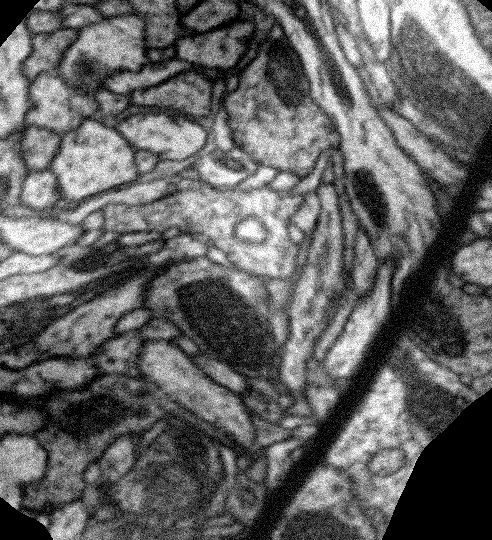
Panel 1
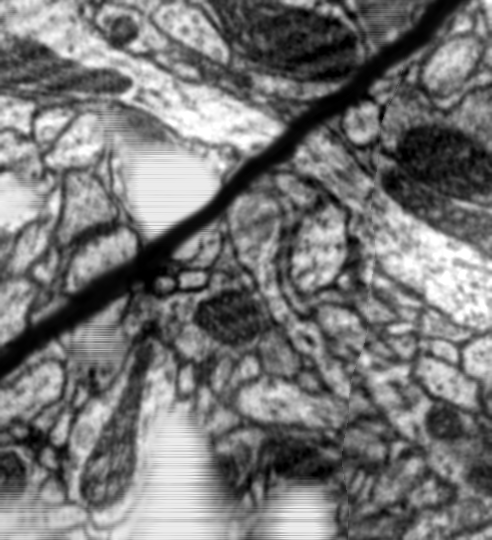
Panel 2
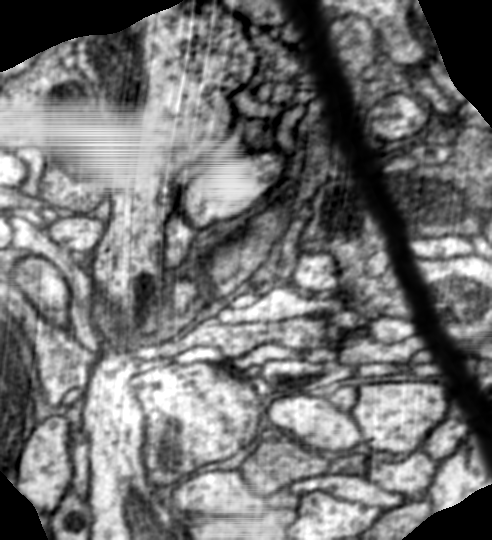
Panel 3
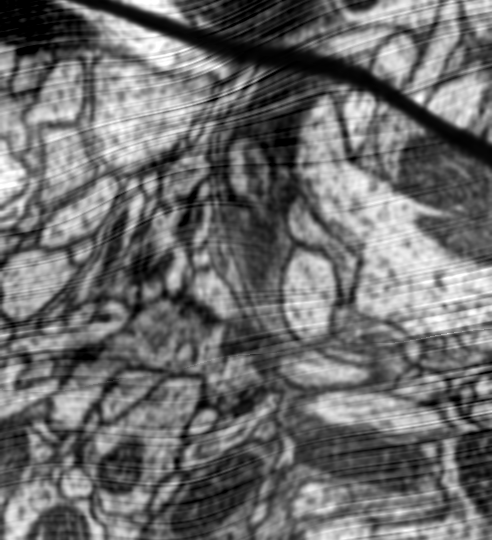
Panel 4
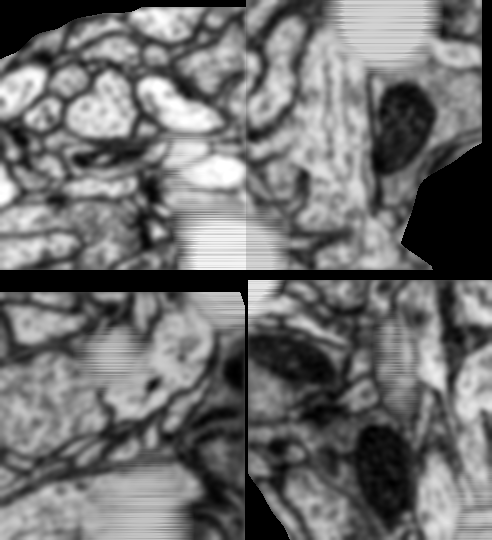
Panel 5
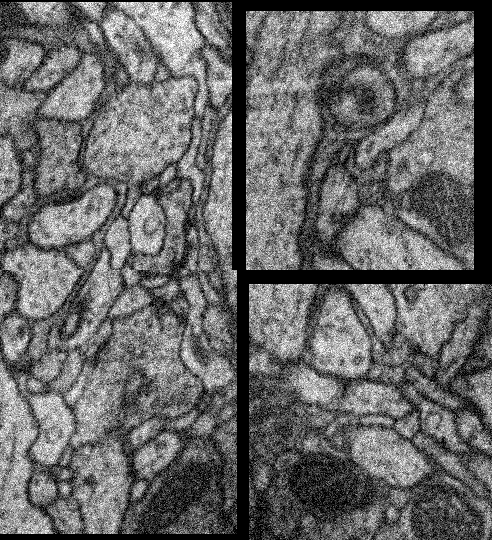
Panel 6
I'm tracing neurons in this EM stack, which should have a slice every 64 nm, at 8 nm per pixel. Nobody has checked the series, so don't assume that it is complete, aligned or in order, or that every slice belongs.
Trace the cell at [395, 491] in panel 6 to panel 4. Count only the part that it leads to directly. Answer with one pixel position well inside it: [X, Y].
[428, 447]

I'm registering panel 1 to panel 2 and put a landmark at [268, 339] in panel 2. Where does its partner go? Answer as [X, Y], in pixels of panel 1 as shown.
[261, 384]

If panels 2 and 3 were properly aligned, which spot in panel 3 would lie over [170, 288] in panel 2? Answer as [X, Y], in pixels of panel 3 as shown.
[336, 289]

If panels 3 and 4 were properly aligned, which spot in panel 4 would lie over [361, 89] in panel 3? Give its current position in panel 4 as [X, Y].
[373, 488]

